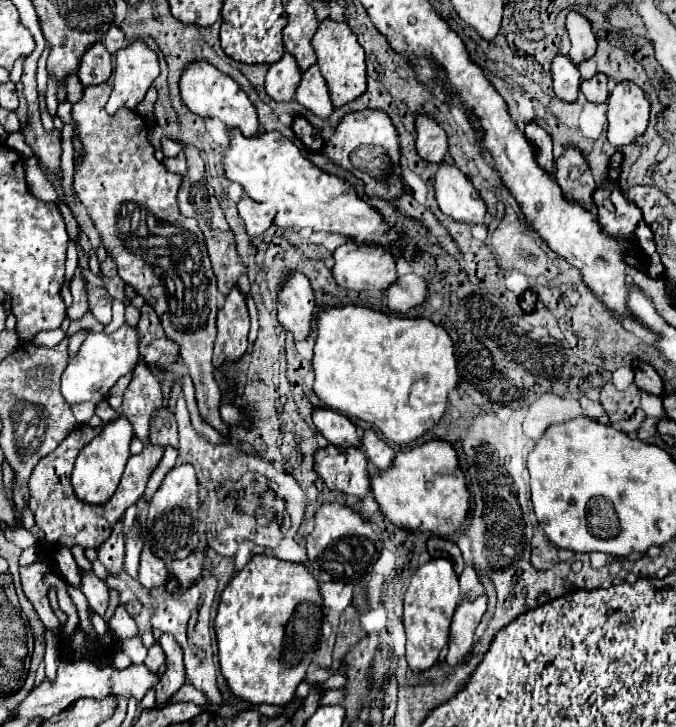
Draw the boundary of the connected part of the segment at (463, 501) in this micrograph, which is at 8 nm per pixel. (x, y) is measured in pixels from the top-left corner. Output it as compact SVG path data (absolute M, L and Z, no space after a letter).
M365 431L363 447L367 459L379 469L391 469L373 475L371 493L379 503L381 511L395 523L397 527L411 531L427 531L441 537L449 537L457 533L467 515L469 515L469 489L465 483L465 475L459 467L457 451L447 441L429 441L419 447L397 453L375 435L375 431Z

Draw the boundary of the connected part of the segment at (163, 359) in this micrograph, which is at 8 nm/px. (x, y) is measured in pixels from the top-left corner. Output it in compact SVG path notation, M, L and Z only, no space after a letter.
M149 305L141 307L141 319L137 325L139 351L143 361L153 367L171 367L177 361L177 345L173 345L159 323L159 317Z

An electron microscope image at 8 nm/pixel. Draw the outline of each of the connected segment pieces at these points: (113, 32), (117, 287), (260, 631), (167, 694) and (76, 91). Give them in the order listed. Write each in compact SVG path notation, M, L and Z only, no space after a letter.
M111 25L109 27L109 31L105 33L105 37L103 37L103 43L105 43L105 47L107 47L107 51L111 53L111 55L115 55L115 51L119 51L121 47L125 47L127 45L127 39L125 39L125 33L123 33L123 29L119 27L119 25Z
M101 274L100 277L105 281L105 287L113 299L119 299L119 301L125 299L125 285L123 285L123 281L119 279L119 276L114 277L114 279L107 279Z
M255 555L223 589L215 617L221 673L235 697L251 701L253 705L287 705L293 699L297 685L305 679L307 667L317 651L323 611L319 585L303 563L281 561L273 555Z
M163 633L159 639L159 645L163 647L165 655L167 655L167 671L163 673L163 677L157 683L157 705L155 709L163 709L167 707L167 703L171 701L171 697L181 689L181 685L185 683L185 667L183 667L183 653L181 647L177 645L177 641L173 639L173 635Z
M77 74L68 75L65 78L65 89L67 92L67 100L70 103L76 103L83 95L83 85L80 82Z

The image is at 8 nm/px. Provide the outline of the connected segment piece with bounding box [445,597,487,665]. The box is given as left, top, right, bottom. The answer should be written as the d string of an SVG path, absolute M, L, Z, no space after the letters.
M479 597L473 603L463 601L451 623L451 633L449 633L449 653L445 657L447 665L459 665L473 649L475 643L475 629L487 609L487 597Z

